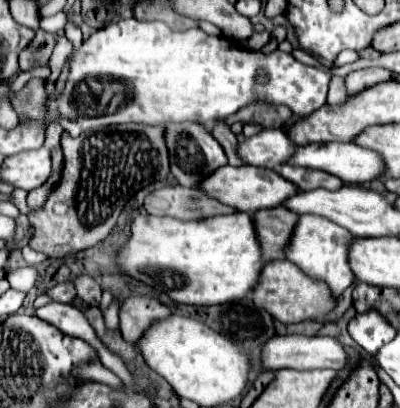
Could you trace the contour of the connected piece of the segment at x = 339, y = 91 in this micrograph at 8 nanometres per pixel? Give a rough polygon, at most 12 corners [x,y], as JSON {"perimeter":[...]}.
{"perimeter":[[345,77],[329,83],[329,103],[341,103],[347,97]]}

